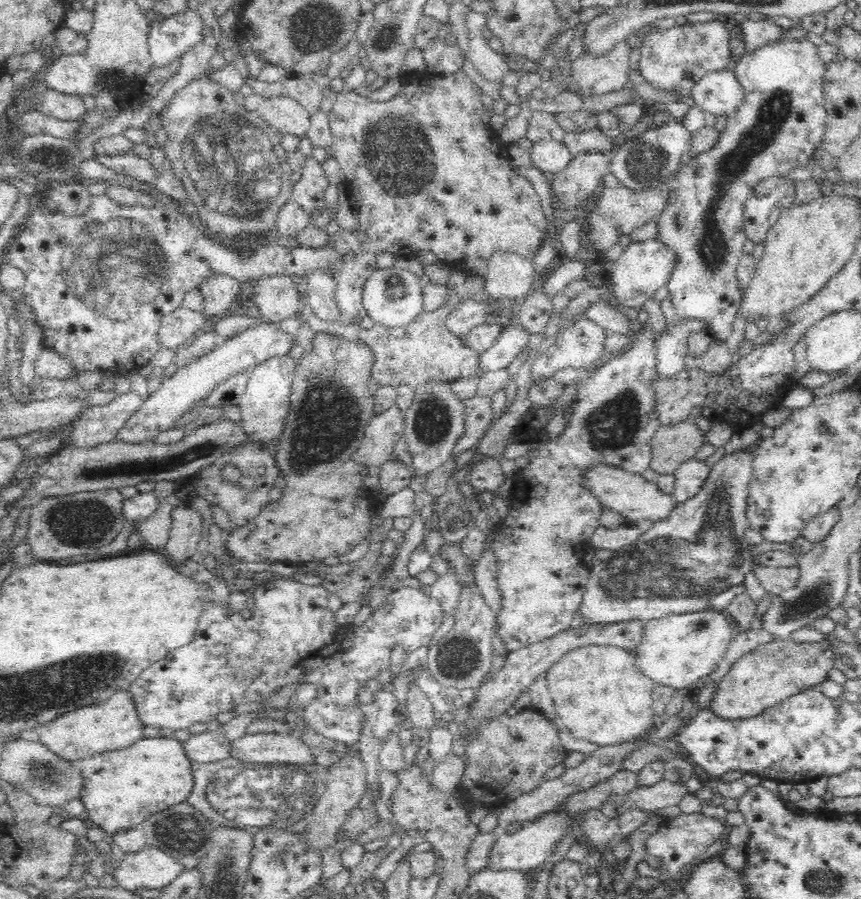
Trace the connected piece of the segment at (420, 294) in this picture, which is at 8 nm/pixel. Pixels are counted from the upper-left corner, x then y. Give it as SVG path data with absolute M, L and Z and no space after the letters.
M376 268L366 281L363 290L363 305L367 310L367 314L376 323L380 323L389 327L404 326L412 322L424 310L424 283L425 280L420 278L419 274L412 271L412 268L392 268L384 270Z

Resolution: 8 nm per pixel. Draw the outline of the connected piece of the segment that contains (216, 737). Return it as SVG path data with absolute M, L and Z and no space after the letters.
M206 730L184 741L184 748L190 759L206 764L229 758L232 752L232 741L220 730Z

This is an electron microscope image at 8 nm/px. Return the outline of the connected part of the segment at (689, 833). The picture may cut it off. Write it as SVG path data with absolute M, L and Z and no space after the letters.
M682 812L676 818L661 819L660 826L646 840L644 850L647 856L645 862L640 861L639 876L650 877L654 872L654 876L662 881L674 878L684 864L688 864L704 853L706 848L721 838L726 831L726 824L722 824L718 819L705 816L702 812L692 812L692 814Z

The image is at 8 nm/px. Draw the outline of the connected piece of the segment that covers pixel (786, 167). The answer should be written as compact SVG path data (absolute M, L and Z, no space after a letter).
M790 37L788 39L780 39L777 42L760 46L760 48L754 50L752 53L746 53L741 58L734 61L732 70L735 72L735 76L738 78L740 84L745 89L747 98L744 100L741 108L727 119L727 126L724 131L720 133L719 141L712 150L698 154L695 158L692 158L689 163L683 165L668 181L669 188L669 200L663 213L658 217L658 237L662 239L662 242L672 245L672 249L676 251L678 255L678 262L673 270L673 273L668 279L667 286L669 288L669 294L671 296L675 313L678 317L695 318L701 320L705 324L706 329L711 334L713 342L718 344L725 344L726 340L730 338L732 332L734 332L734 322L739 316L739 302L741 301L743 290L740 287L740 281L738 281L738 275L736 274L736 265L742 248L747 239L743 210L746 200L750 197L751 192L755 186L762 180L768 177L784 177L786 174L792 172L794 168L809 166L812 163L813 150L820 144L821 136L824 135L824 126L826 126L826 108L824 100L824 80L827 71L827 64L820 58L818 54L819 47L816 44L812 44L810 40L804 37Z

